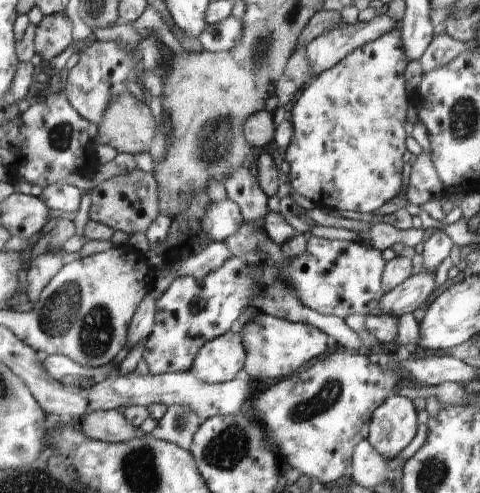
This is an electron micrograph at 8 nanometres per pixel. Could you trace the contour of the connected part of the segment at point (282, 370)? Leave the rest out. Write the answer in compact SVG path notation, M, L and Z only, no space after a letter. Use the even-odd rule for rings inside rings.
M260 312L253 321L242 326L242 340L248 354L245 372L256 380L280 380L282 376L290 376L292 372L312 358L318 360L326 352L326 333L318 327L306 323L295 323L289 319L281 319L274 315Z

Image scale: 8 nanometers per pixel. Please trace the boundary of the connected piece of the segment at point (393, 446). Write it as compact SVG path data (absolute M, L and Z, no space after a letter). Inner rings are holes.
M402 395L388 398L373 414L367 439L384 459L393 459L410 444L418 430L412 399Z

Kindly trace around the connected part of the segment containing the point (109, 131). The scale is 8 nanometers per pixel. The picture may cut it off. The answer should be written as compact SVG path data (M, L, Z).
M132 92L122 93L121 96L114 97L105 120L98 126L97 142L111 145L118 153L127 152L134 155L144 150L151 152L153 142L157 138L158 124L156 124L154 112L146 103L143 100L138 100Z

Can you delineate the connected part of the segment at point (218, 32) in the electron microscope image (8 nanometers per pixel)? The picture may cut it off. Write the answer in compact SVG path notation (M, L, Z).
M232 16L225 21L210 25L199 38L207 51L231 51L244 36L244 23Z

